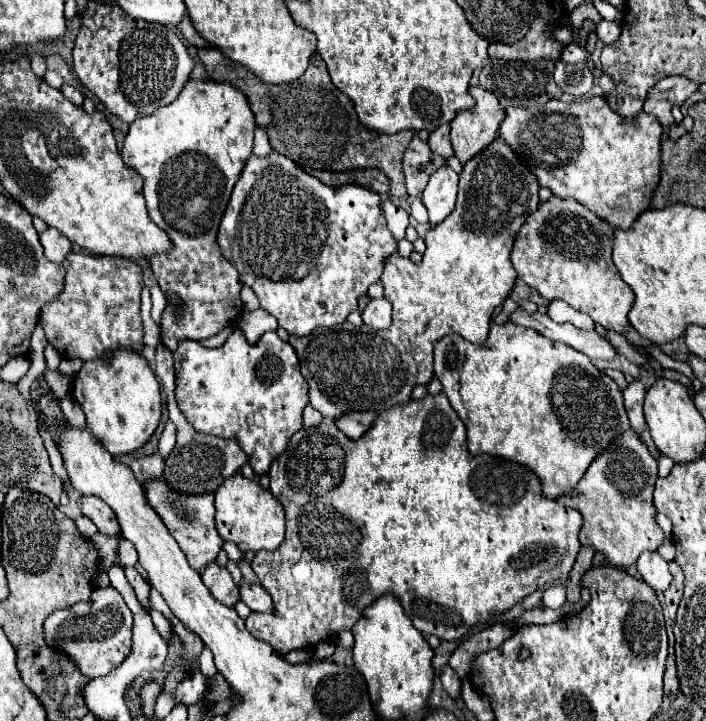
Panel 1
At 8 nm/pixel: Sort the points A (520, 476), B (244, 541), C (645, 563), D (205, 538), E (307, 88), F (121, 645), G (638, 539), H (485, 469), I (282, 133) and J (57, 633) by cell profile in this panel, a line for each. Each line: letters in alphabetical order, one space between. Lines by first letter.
A H
B
C
D
E I
F J
G

